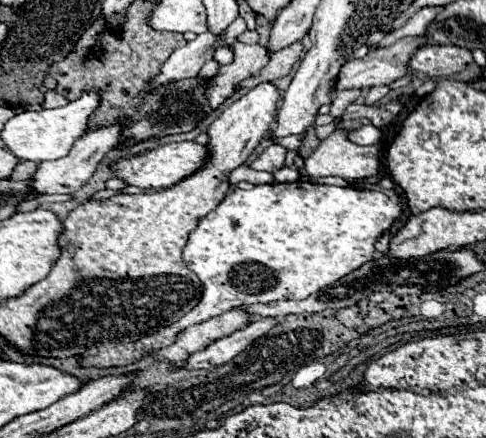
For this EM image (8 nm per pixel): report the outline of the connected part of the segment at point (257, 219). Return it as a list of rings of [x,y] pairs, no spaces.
[[[308,181],[254,185],[248,191],[232,187],[232,193],[228,193],[226,199],[214,211],[210,211],[204,219],[200,219],[198,227],[190,233],[188,245],[184,247],[182,253],[184,263],[200,277],[204,285],[204,293],[198,305],[170,327],[164,327],[162,331],[144,337],[140,341],[142,347],[136,347],[134,343],[126,343],[126,345],[120,343],[110,349],[98,351],[96,355],[86,355],[86,357],[82,355],[80,367],[84,369],[128,367],[138,363],[142,357],[154,355],[162,347],[174,345],[174,339],[178,339],[178,335],[186,327],[204,323],[206,319],[222,315],[234,307],[242,307],[250,303],[270,303],[280,299],[306,299],[308,295],[320,291],[326,285],[332,285],[350,271],[356,271],[358,267],[368,263],[376,253],[374,241],[394,225],[400,213],[402,207],[396,201],[392,201],[382,191],[370,191],[370,189],[362,191],[354,187],[316,185]]]

